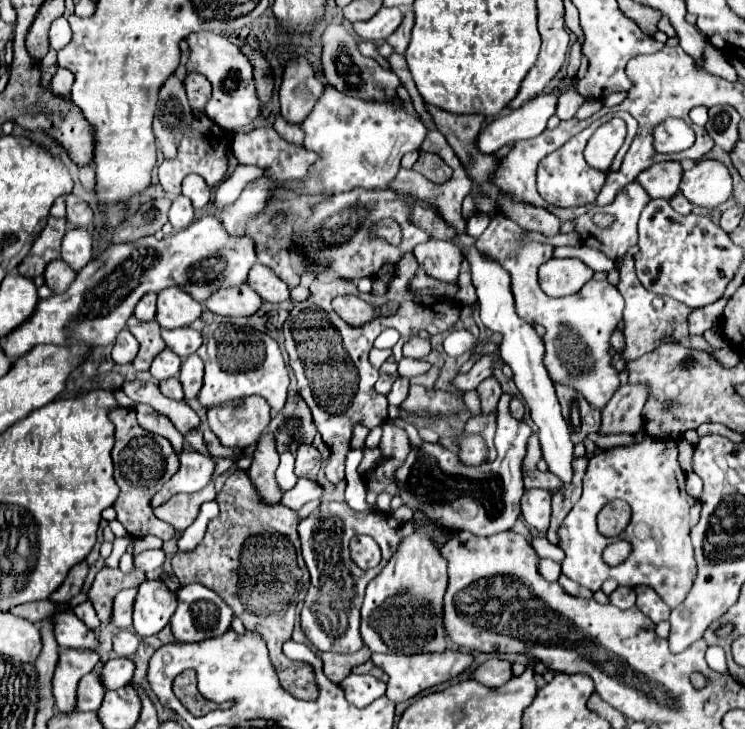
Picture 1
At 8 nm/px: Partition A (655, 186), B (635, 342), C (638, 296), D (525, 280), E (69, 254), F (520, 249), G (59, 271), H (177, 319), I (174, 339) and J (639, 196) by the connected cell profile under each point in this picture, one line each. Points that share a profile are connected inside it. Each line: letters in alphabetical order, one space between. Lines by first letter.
A
B C
D F
E
G
H
I
J

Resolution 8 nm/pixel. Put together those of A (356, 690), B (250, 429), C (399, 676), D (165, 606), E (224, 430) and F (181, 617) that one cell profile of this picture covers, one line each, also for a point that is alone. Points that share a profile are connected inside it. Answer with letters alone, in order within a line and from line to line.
A
B E
C
D
F

